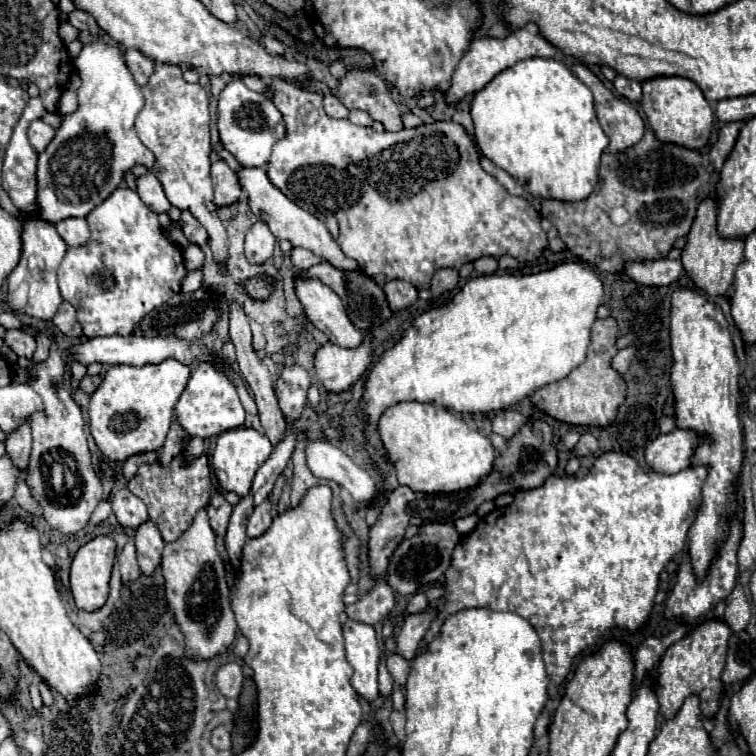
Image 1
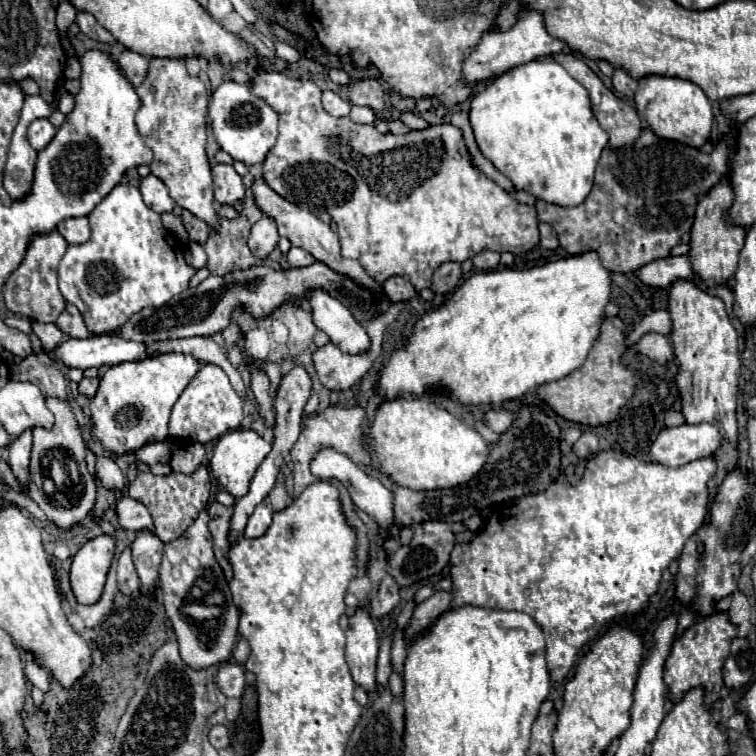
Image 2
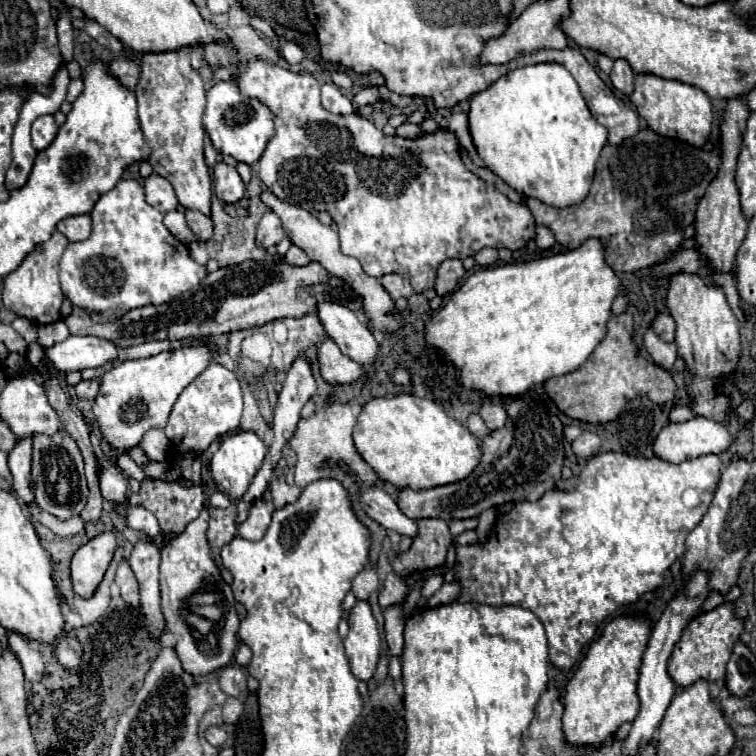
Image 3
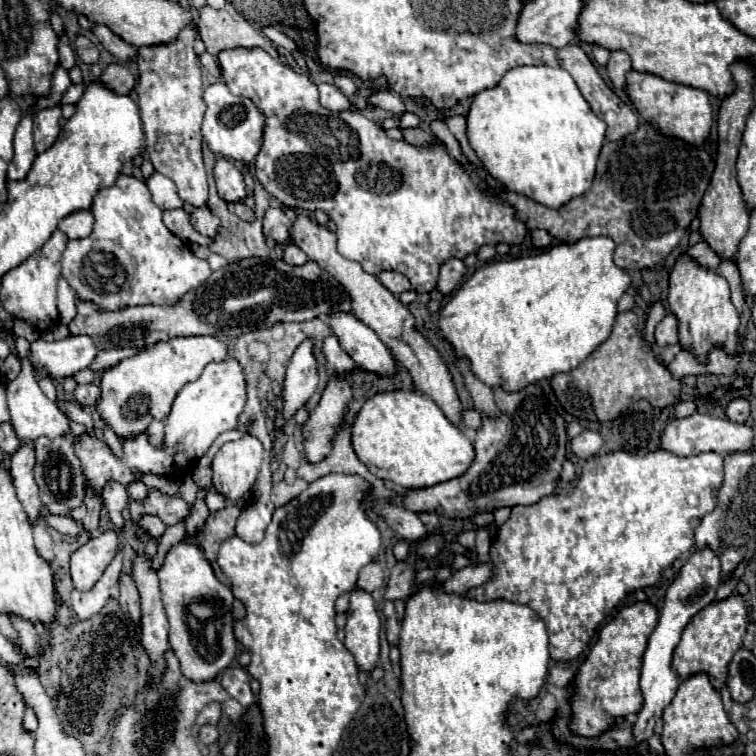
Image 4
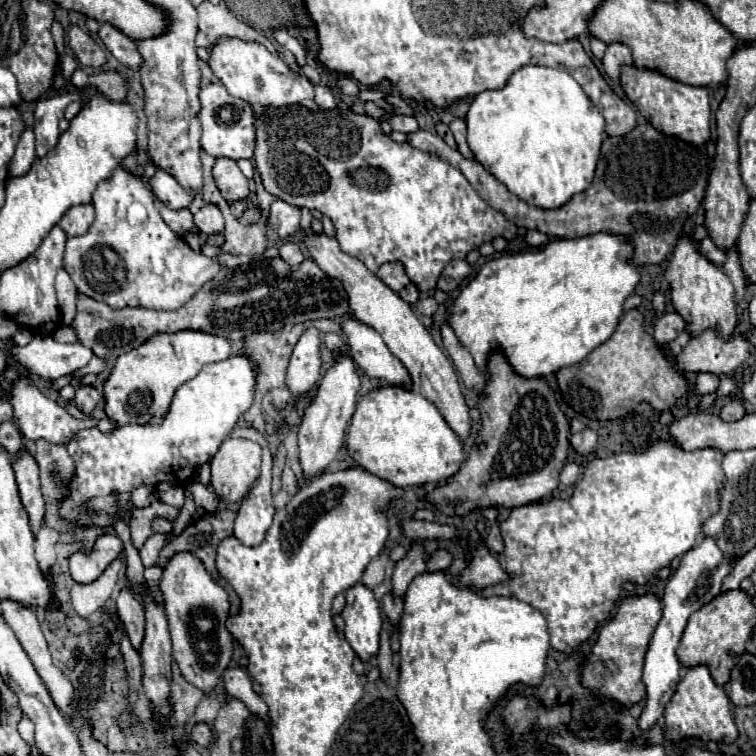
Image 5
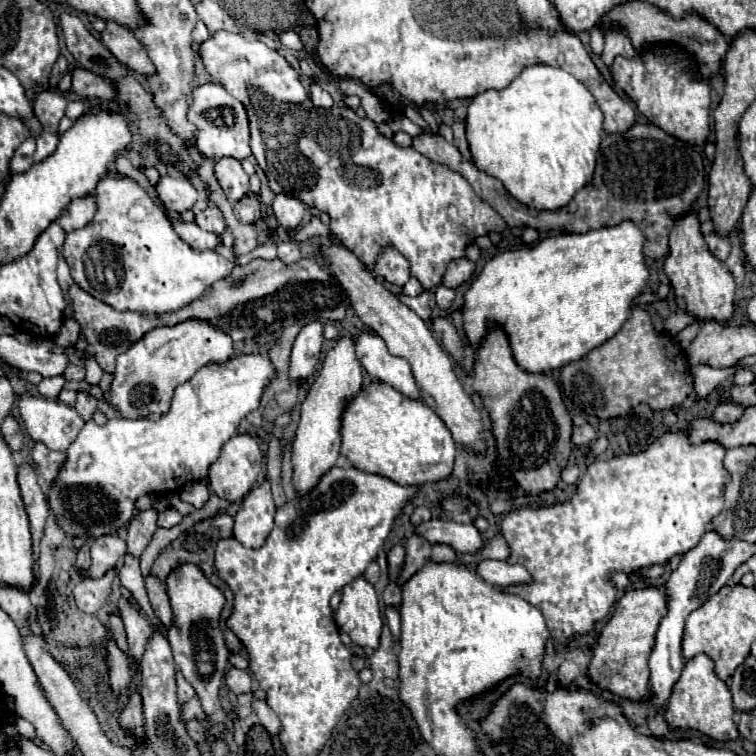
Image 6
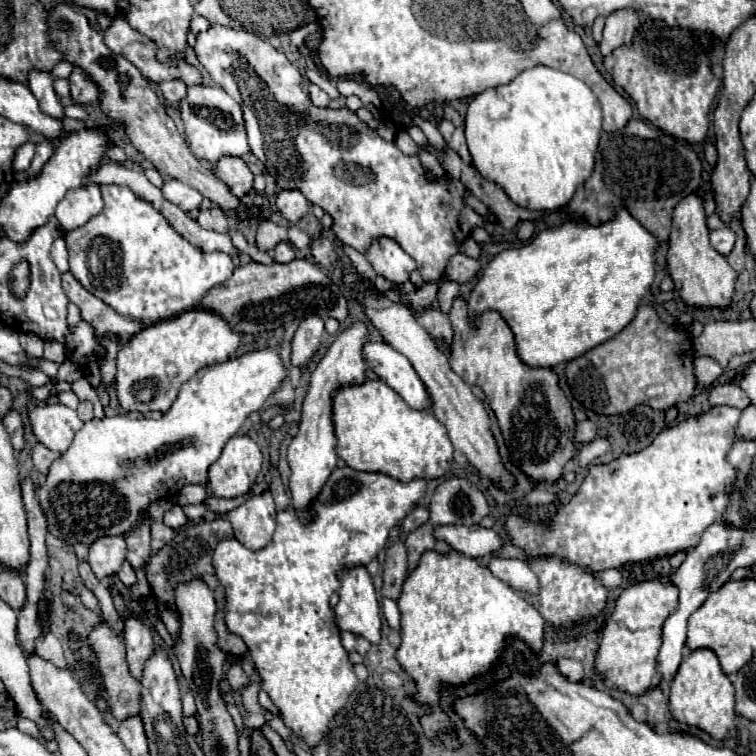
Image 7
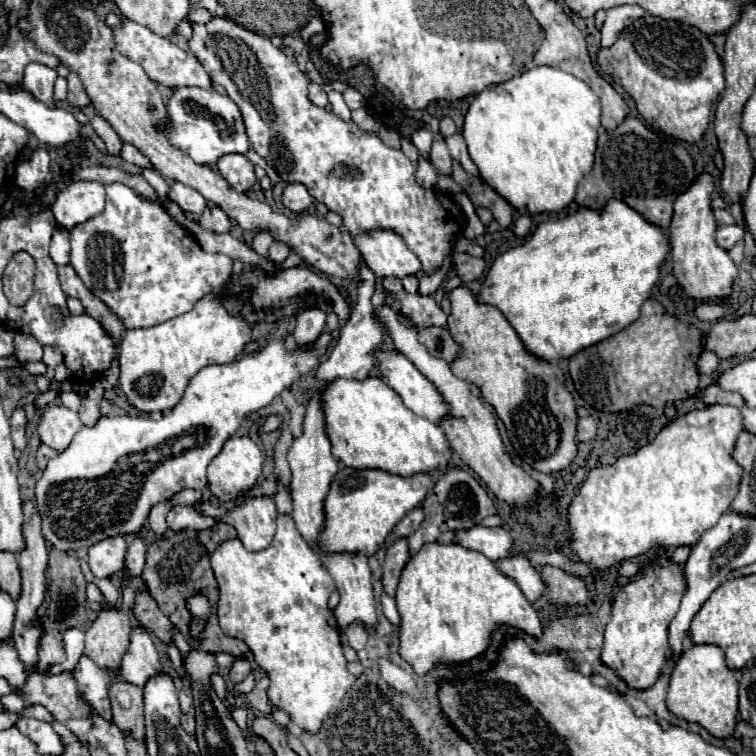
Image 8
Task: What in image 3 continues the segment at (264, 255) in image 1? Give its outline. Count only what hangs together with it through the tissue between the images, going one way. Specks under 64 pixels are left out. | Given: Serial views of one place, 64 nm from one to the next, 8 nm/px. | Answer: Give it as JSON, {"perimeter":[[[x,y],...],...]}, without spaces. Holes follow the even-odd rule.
{"perimeter":[[[268,210],[268,212],[262,216],[260,224],[258,224],[256,242],[258,242],[260,246],[264,246],[264,248],[270,248],[270,246],[276,246],[282,238],[286,238],[286,234],[284,234],[284,228],[282,228],[282,224],[280,224],[280,218],[278,218],[272,210]]]}

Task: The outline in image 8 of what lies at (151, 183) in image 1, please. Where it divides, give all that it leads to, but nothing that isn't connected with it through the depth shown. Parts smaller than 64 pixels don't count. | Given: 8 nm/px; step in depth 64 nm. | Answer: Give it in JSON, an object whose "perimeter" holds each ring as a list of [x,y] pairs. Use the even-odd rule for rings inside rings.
{"perimeter":[[[174,182],[170,186],[168,198],[174,200],[184,212],[194,212],[194,214],[202,214],[204,212],[204,196],[200,192],[196,192],[194,188]]]}

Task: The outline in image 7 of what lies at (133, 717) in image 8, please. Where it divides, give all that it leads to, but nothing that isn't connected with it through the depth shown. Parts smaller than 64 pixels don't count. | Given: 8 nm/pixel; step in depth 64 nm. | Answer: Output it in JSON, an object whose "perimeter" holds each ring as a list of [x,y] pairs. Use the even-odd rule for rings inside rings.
{"perimeter":[[[104,620],[100,622],[90,634],[88,634],[88,646],[92,650],[92,654],[98,660],[98,668],[100,674],[104,678],[104,688],[108,692],[110,698],[110,708],[112,708],[112,716],[118,722],[124,722],[132,716],[140,714],[140,682],[134,680],[128,672],[128,664],[126,664],[126,644],[124,644],[124,636],[116,634],[110,624]]]}

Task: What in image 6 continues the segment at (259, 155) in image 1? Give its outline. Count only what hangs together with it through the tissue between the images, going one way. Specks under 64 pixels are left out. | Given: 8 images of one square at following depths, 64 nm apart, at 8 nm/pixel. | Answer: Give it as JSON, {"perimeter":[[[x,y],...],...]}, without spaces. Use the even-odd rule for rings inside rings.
{"perimeter":[[[202,84],[192,88],[192,102],[188,106],[188,122],[196,126],[196,150],[212,160],[220,160],[222,156],[230,156],[236,160],[244,160],[250,156],[250,130],[244,106],[230,96],[220,84]]]}

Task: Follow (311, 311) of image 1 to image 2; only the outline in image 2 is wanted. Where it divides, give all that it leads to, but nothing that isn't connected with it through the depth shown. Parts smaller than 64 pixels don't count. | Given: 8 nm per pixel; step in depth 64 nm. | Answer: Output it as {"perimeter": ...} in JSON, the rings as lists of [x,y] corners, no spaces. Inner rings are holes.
{"perimeter":[[[324,290],[308,292],[308,302],[312,306],[314,324],[320,330],[324,330],[328,338],[342,352],[348,352],[348,354],[368,352],[370,336],[342,302],[338,302]]]}

